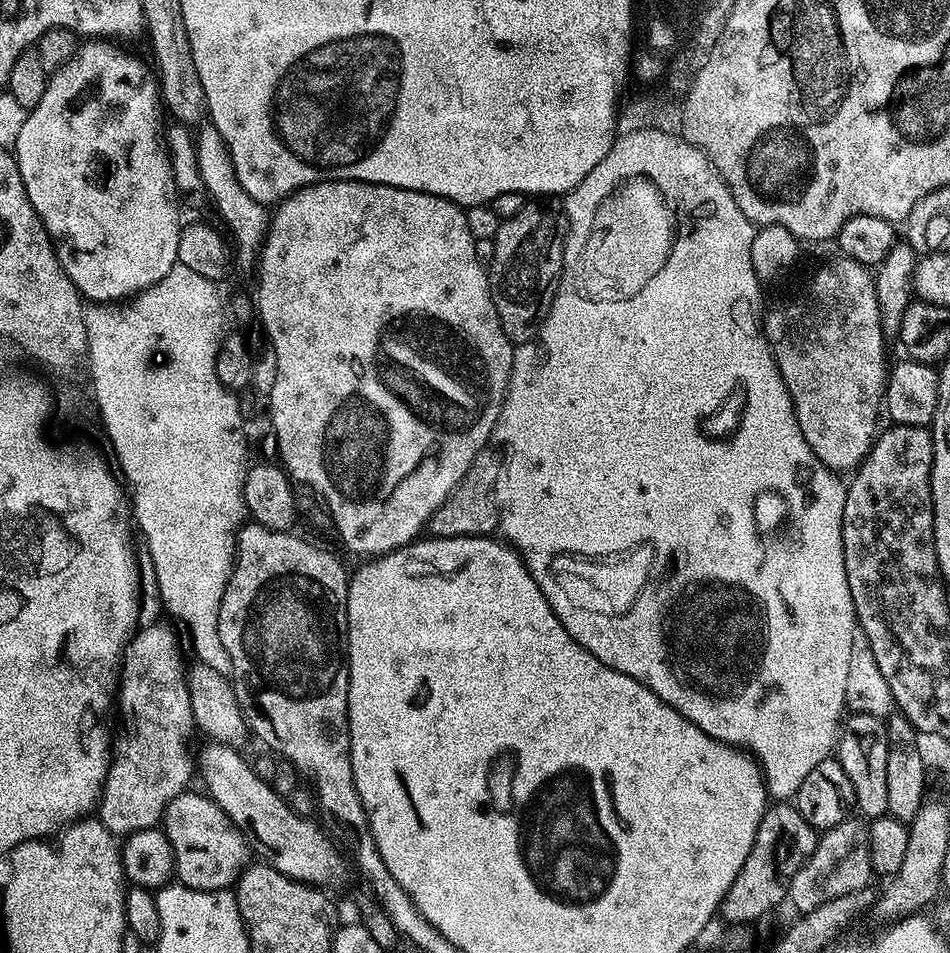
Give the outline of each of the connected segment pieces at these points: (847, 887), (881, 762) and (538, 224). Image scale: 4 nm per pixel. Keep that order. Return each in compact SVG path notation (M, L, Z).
M848 818L843 822L825 831L818 839L815 850L811 854L811 858L804 863L798 874L791 880L791 886L788 890L789 903L797 909L797 913L805 913L818 908L820 904L834 900L838 896L844 896L852 891L862 889L869 885L869 878L872 877L873 868L870 863L870 850L868 844L868 834L865 825L860 825Z
M858 712L849 715L843 721L842 732L843 735L838 740L838 759L853 787L855 807L858 810L860 807L861 814L868 816L867 818L881 817L888 811L886 792L887 723L878 717Z
M525 203L514 218L503 221L494 240L494 258L491 267L487 269L488 289L494 302L494 310L498 310L500 325L513 345L525 344L526 336L534 331L534 322L542 314L543 307L551 295L552 280L556 277L560 261L560 231L554 225L554 211L551 207L543 208L543 203Z

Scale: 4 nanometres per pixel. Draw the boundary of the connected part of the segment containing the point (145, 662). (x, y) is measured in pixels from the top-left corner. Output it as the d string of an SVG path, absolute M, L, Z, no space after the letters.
M152 624L149 628L141 627L128 641L128 647L125 649L122 657L122 671L118 681L118 712L120 708L120 736L115 737L112 758L108 766L108 774L104 777L104 791L101 792L98 801L98 819L104 823L112 835L117 838L126 838L132 832L155 828L164 819L164 811L170 806L170 802L181 792L189 787L188 784L194 780L194 752L188 749L188 739L194 733L194 714L190 710L190 690L188 689L188 674L184 656L180 653L180 640L176 637L176 632L168 624Z

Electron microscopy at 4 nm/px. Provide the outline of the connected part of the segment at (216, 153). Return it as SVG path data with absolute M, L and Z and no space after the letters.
M205 123L200 130L200 133L195 133L194 139L198 154L198 170L202 174L205 193L210 200L212 198L217 212L232 231L232 240L236 243L236 250L234 246L235 263L236 260L240 263L242 271L255 273L264 247L264 237L268 234L269 209L265 205L259 204L242 188L242 182L238 180L238 174L234 170L234 162L228 153L226 142L218 134L218 130L213 124Z

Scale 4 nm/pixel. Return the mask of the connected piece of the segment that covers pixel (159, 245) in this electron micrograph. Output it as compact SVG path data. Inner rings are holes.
M92 38L87 42L81 43L77 47L75 55L56 72L51 73L48 77L48 85L46 86L46 94L42 94L42 102L38 102L36 108L31 109L26 118L26 122L23 123L22 134L18 134L18 140L14 147L14 155L16 158L16 165L18 170L22 174L22 182L26 186L26 194L30 198L30 202L34 206L37 218L44 223L44 228L48 231L48 236L52 239L53 244L56 246L56 257L60 260L60 265L66 270L66 274L70 278L70 282L74 282L74 286L80 292L81 297L88 302L120 302L125 298L131 298L138 292L144 291L145 288L154 286L162 278L166 278L166 274L170 274L170 270L176 265L176 255L178 254L178 238L180 237L180 229L182 227L182 219L180 220L180 212L176 209L176 200L178 201L178 193L176 190L176 182L172 177L172 159L168 155L168 149L166 147L166 136L162 129L165 127L164 120L160 117L162 113L162 95L160 93L160 86L158 83L158 76L151 67L148 68L139 60L136 56L131 56L124 48L119 48L119 43L109 42L104 38Z

